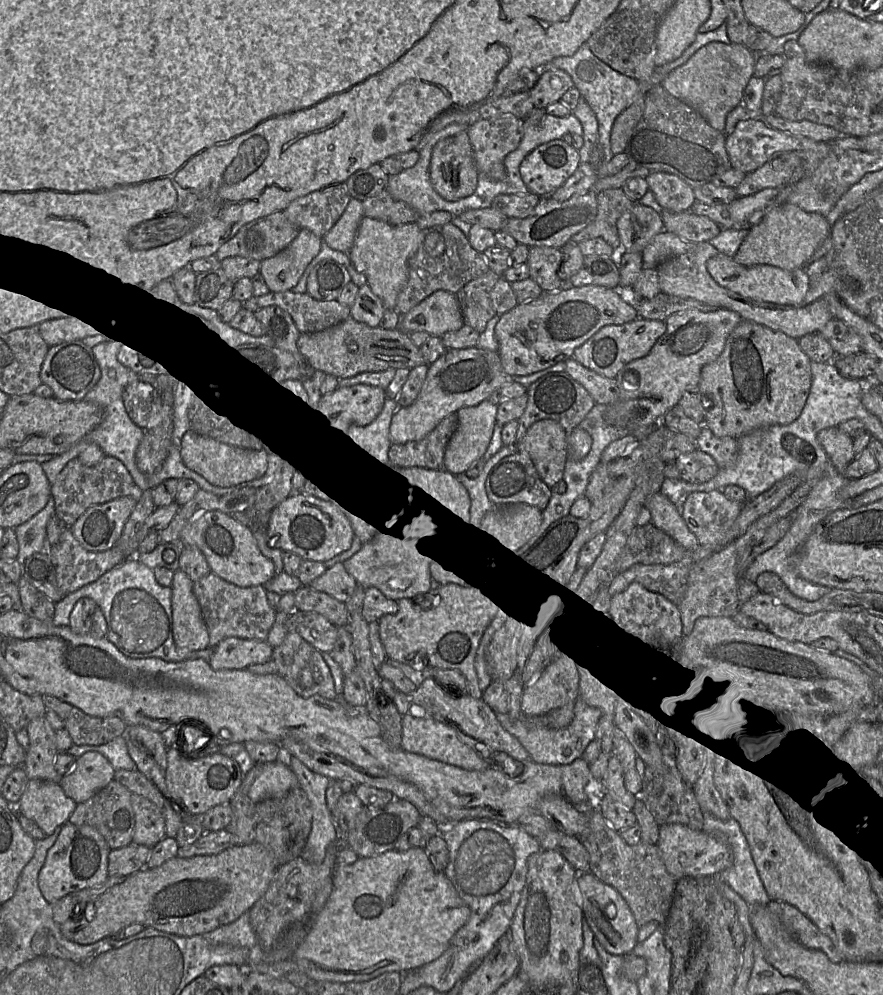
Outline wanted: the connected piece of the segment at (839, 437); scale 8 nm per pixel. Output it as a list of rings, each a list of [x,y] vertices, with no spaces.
[[[837,427],[821,430],[817,441],[823,447],[832,466],[840,473],[855,458],[853,439]]]

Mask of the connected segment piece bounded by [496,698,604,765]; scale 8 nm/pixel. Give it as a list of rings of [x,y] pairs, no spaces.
[[[578,698],[574,703],[574,717],[565,728],[552,729],[549,727],[530,727],[523,718],[511,719],[507,713],[496,713],[503,728],[512,734],[528,752],[531,761],[537,764],[569,765],[582,758],[587,746],[596,737],[596,728],[603,711],[587,705]]]

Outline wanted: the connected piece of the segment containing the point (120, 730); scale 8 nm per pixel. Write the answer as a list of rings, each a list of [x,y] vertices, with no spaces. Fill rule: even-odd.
[[[50,695],[42,696],[46,709],[53,710],[64,723],[74,745],[99,746],[106,744],[119,736],[126,736],[127,724],[120,716],[93,717],[87,715],[75,706]]]

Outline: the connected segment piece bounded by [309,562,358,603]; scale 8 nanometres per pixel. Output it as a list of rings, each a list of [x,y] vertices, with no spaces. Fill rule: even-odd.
[[[340,562],[328,568],[321,576],[313,580],[309,586],[345,603],[352,596],[358,584],[346,571],[344,564]]]

